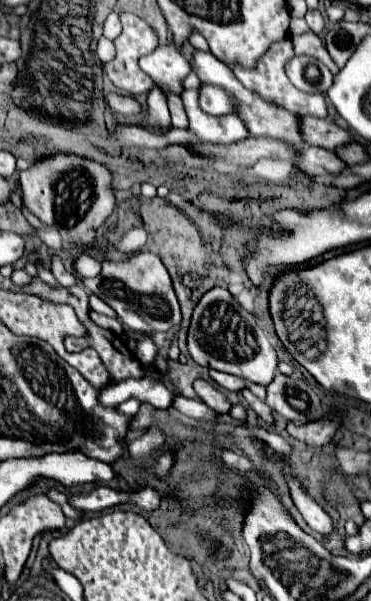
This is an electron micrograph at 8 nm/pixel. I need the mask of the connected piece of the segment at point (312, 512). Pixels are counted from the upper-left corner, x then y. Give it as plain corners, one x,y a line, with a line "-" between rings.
287,477
287,483
289,483
289,487
291,487
291,495
293,495
295,505
297,505
299,513
303,515
305,523
307,523
313,531
317,531
317,533
321,533
321,535
327,535
327,533
331,531
331,517
329,517
323,509
319,509
319,505
317,505
311,497
305,495
301,483
297,483
293,477

